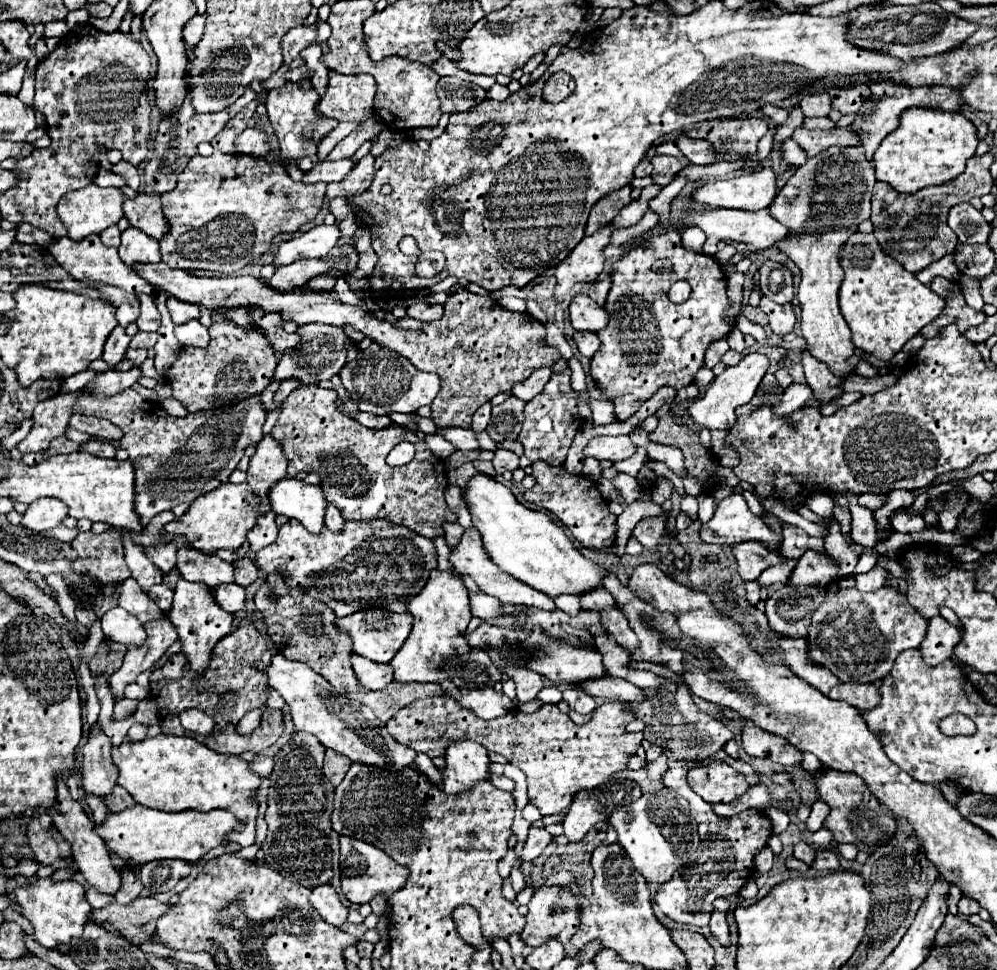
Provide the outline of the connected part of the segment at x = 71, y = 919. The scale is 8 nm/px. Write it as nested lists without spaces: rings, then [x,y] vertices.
[[[45,877],[39,879],[35,885],[17,887],[15,879],[9,879],[7,891],[13,891],[17,895],[17,901],[23,909],[23,917],[29,919],[33,927],[33,939],[39,945],[47,949],[57,949],[59,945],[67,945],[73,937],[79,937],[83,933],[83,927],[87,923],[85,915],[89,915],[91,905],[85,901],[85,887],[77,881],[53,883],[51,877]]]

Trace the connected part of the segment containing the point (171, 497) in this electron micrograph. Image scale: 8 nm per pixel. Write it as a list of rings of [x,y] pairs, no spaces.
[[[133,389],[121,391],[109,399],[97,399],[93,395],[83,393],[77,397],[73,411],[81,413],[81,415],[103,417],[125,431],[125,435],[121,439],[121,449],[125,449],[129,453],[129,461],[133,463],[133,469],[135,469],[135,509],[137,509],[137,515],[139,515],[143,527],[157,513],[161,513],[165,509],[173,509],[179,503],[189,505],[193,499],[199,497],[199,493],[213,491],[219,485],[227,483],[229,475],[237,469],[237,463],[245,455],[245,449],[249,445],[257,445],[261,441],[261,437],[263,437],[261,427],[265,423],[265,411],[259,403],[259,397],[249,397],[233,407],[197,411],[197,413],[189,413],[187,417],[173,417],[173,415],[165,413],[165,409],[159,403],[145,401]]]

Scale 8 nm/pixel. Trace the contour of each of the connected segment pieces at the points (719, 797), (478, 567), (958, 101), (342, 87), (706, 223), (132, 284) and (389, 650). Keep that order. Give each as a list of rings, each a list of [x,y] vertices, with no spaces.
[[[723,761],[693,767],[687,775],[687,781],[689,787],[711,805],[729,803],[749,789],[745,777]]]
[[[465,529],[465,535],[461,537],[461,543],[457,545],[457,549],[451,551],[451,563],[453,569],[457,573],[467,573],[475,579],[475,583],[479,585],[481,591],[485,591],[487,595],[493,595],[497,599],[501,599],[503,603],[509,605],[519,605],[519,607],[535,607],[535,609],[545,609],[545,611],[555,611],[555,601],[547,595],[541,595],[541,591],[527,587],[525,583],[513,579],[511,575],[505,575],[505,571],[501,571],[487,555],[485,547],[483,547],[483,539],[481,535],[477,535],[477,529]]]
[[[873,83],[871,85],[873,95],[863,103],[863,107],[857,113],[857,121],[853,127],[861,127],[865,135],[861,135],[861,147],[865,153],[873,159],[875,149],[883,141],[885,135],[889,135],[897,125],[903,111],[911,107],[925,107],[925,109],[941,109],[941,111],[957,111],[963,105],[963,99],[957,89],[945,87],[945,85],[925,85],[925,87],[909,87],[909,85],[887,85],[887,83]]]
[[[331,71],[325,99],[319,103],[325,117],[365,123],[373,115],[377,83],[371,75],[339,75]]]
[[[701,209],[701,211],[689,211],[687,217],[683,219],[685,225],[697,225],[707,233],[705,241],[705,253],[715,255],[717,253],[717,243],[719,241],[733,241],[733,243],[747,243],[753,249],[771,249],[775,243],[787,239],[791,235],[791,229],[781,225],[777,219],[771,217],[769,209],[761,209],[755,213],[747,211],[737,211],[737,209]]]
[[[89,235],[89,239],[83,239],[81,243],[73,243],[69,237],[61,237],[49,245],[49,253],[77,281],[85,281],[89,285],[115,285],[115,287],[121,287],[131,293],[147,293],[151,297],[157,297],[157,289],[151,283],[147,283],[145,279],[141,279],[131,267],[125,267],[125,263],[121,263],[121,259],[117,255],[117,249],[105,247],[101,243],[99,235]]]
[[[385,609],[357,611],[349,617],[337,619],[337,625],[341,629],[349,631],[351,637],[353,637],[353,653],[363,655],[363,657],[367,657],[371,661],[377,661],[377,663],[389,663],[389,659],[393,659],[393,655],[397,653],[397,647],[401,647],[401,643],[405,643],[405,639],[409,637],[411,623],[413,623],[413,615],[409,615],[409,613],[389,613]]]

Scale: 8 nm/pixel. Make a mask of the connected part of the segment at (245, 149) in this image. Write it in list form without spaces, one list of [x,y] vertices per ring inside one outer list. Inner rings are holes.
[[[245,129],[237,137],[237,153],[247,153],[253,157],[265,157],[269,151],[269,145],[265,143],[265,133],[259,129]],[[239,139],[241,139],[241,149],[239,149]]]

